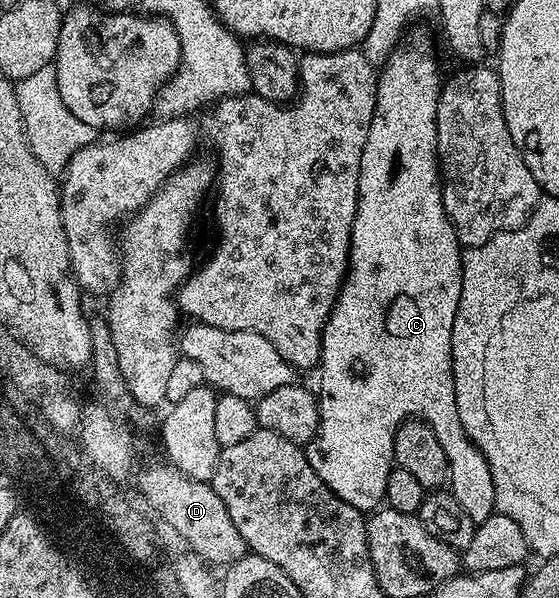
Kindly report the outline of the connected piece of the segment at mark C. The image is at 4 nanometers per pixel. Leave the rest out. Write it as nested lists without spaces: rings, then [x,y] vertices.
[[[405,39],[393,52],[388,55],[378,72],[376,81],[376,105],[374,106],[374,118],[370,122],[370,130],[366,138],[366,146],[362,150],[362,162],[360,163],[360,177],[358,178],[358,198],[356,199],[356,213],[352,223],[348,246],[347,271],[344,281],[340,286],[340,292],[333,302],[332,312],[328,315],[328,321],[324,326],[324,333],[320,342],[320,388],[318,387],[318,423],[316,434],[308,441],[304,448],[304,454],[314,474],[322,478],[322,482],[342,502],[354,506],[362,514],[371,513],[381,507],[386,494],[386,478],[394,467],[392,459],[392,443],[396,437],[396,431],[400,425],[408,420],[422,420],[431,428],[434,438],[442,446],[442,450],[448,459],[448,479],[452,497],[470,514],[474,521],[485,520],[493,515],[496,507],[494,498],[494,478],[490,474],[490,466],[486,458],[478,450],[478,446],[466,434],[466,430],[460,421],[456,395],[454,394],[454,374],[452,373],[452,331],[454,330],[454,314],[458,314],[458,302],[462,294],[462,245],[456,237],[454,226],[444,209],[442,202],[442,190],[440,189],[440,169],[436,159],[436,119],[438,118],[438,98],[442,87],[442,75],[440,76],[440,64],[436,61],[436,52],[428,40]]]

